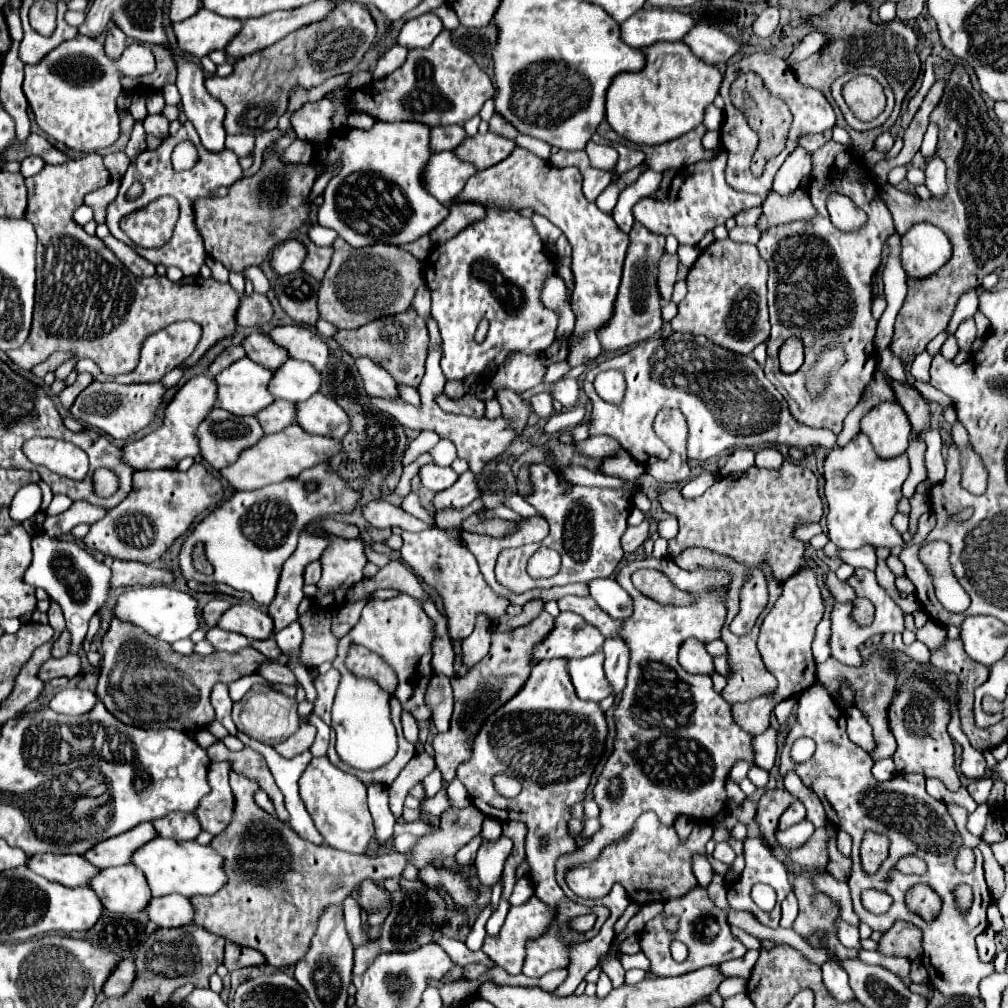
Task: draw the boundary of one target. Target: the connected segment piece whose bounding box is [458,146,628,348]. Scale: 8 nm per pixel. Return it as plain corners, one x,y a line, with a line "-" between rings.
518,146
500,164
488,170
480,170
476,176
472,176
466,182
458,202
480,202
482,206
512,206
518,210
530,206
534,212
546,216
552,224
556,224
574,248
572,272
576,286
570,298
570,308
576,316
576,326
568,340
568,348
580,342
586,332
598,332
608,324
620,286
622,264
628,250
628,234
618,228
610,214
602,212
594,202
588,202
584,198
582,176
578,168
554,168
534,152

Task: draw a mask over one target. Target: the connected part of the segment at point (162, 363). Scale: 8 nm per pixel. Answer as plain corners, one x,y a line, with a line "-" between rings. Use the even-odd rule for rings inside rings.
176,322
176,324
170,324
166,328
162,328
160,332
156,334
150,334
144,342
142,342
142,348
140,348
140,362
138,366
132,370
132,372
126,372
126,374
120,374
120,376
106,376
100,372
100,368
92,362
92,360
80,360
76,364
76,370
78,372
90,372
94,376
94,380
98,382
108,382
108,380
114,380
114,382
120,382
120,384
132,384
132,382
160,382
172,368
180,366
186,358
190,358
190,354
196,350
198,342
200,342
200,336
202,336
202,328
196,324
196,322

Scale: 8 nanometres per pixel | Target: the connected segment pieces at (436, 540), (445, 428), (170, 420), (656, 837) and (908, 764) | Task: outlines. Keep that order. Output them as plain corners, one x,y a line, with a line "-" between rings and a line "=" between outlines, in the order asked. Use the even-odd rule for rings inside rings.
434,526
434,528
422,530
418,534
402,532
402,538
404,538
404,546
400,550
402,558
408,562
408,566
414,572
418,572
422,576
422,580
428,586
432,586
442,596
444,610
448,614
448,632
450,632
452,640
466,638
472,632
476,612
488,612
490,620
494,620
496,616
502,616
506,612
508,600
502,598
502,596
496,596
488,588
488,584
480,576
476,556
472,556
472,552
468,552
460,544
460,534
458,532
-
434,566
440,568
440,572
434,572
432,570
=
442,348
428,352
425,374
418,388
421,396
420,408
414,408
412,404
404,404
404,400
392,400
392,404
388,404
388,400
374,400
372,398
372,404
376,404
376,408
380,408
382,412
386,412
388,416
392,416
394,420
398,420
402,426
406,426
410,430
432,430
440,438
450,440
456,446
458,458
466,458
470,464
470,470
476,474
476,478
480,478
482,466
488,464
490,460
498,458
512,444
512,440
516,438
516,432
512,432
512,428
508,428
508,422
502,416
496,420
488,420
488,418
468,418
462,414
444,412
436,404
436,396
442,394
444,384
446,384
446,378
444,378
440,367
440,358
442,358
=
202,374
202,376
196,376
196,378
188,380
178,390
174,400
168,404
162,428
152,432
152,434
148,434
146,438
134,440
128,446
124,446
124,458
136,470
176,468
176,464
184,456
194,456
196,458
200,454
200,446
198,446
198,438
196,438
196,428
200,426
204,416
210,414
210,410
216,406
216,402
218,402
218,394
216,394
216,382
214,382
212,376
=
644,814
636,822
636,828
630,832
628,840
622,840
620,844
612,844
612,846
604,848
604,852
600,854
600,860
594,860
592,864
582,864
580,868
570,870
568,886
580,898
596,900
596,898
608,894
608,888
612,888
612,884
620,882
628,890
630,898
640,906
646,904
648,900
660,898
660,894
638,894
640,890
646,890
646,892
664,892
666,890
668,900
676,898
676,896
684,896
684,892
680,888
694,888
698,884
692,874
690,858
696,852
706,854
706,842
710,838
712,838
712,826
694,824
692,834
686,840
686,844
680,844
678,834
672,826
660,824
656,820
656,814
=
912,680
910,684
906,684
900,692
896,692
892,706
888,710
888,722
890,722
890,730
898,742
898,750
894,752
894,762
896,762
896,770
900,774
924,774
928,778
940,778
950,792
960,790
960,778
954,770
954,746
952,746
952,738
948,734
948,722
950,722
950,704
946,698
942,698
934,686
926,680

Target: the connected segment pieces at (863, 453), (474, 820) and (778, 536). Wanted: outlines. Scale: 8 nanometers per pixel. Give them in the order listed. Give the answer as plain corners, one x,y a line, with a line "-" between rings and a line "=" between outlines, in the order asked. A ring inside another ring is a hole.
856,434
844,448
834,448
826,462
824,462
824,493
827,499
828,510
827,529
828,538
838,546
838,548
846,548
846,550
854,550
860,548
864,544
872,544
876,548
894,548
904,544
902,536
896,532
896,528
892,528
890,520
896,514
896,506
898,500
902,498
902,484
908,478
910,472
910,462
908,456
896,456
896,458
880,458
874,452
874,446
870,442
870,438
866,434
=
232,772
230,786
236,796
236,820
232,820
232,824
224,830
224,834
214,836
210,844
224,856
228,864
230,880
220,892
216,892
216,896
192,898
192,904
196,908
194,922
230,942
260,950
266,956
268,964
276,968
292,966
300,960
300,956
304,956
304,952
308,952
308,940
312,938
312,932
316,930
316,916
320,914
320,908
324,908
324,904
342,904
342,900
348,894
352,894
354,888
360,884
360,880
370,878
376,882
384,882
386,878
400,878
408,864
416,866
416,870
422,870
428,864
446,862
448,858
454,858
454,854
478,834
480,820
484,820
484,814
472,804
462,810
448,808
440,816
438,832
418,838
410,856
400,854
400,852
380,852
372,856
348,854
348,852
338,852
330,846
316,846
316,844
302,840
288,824
280,822
276,816
270,816
262,808
258,808
254,802
254,794
260,788
256,780
250,780
242,774
=
788,460
780,470
752,466
738,476
720,478
694,500
686,500
676,488
664,490
660,494
660,504
666,512
676,516
680,524
678,534
668,542
668,556
678,556
682,550
692,546
706,546
718,554
732,556
734,560
752,566
752,576
740,592
740,612
734,618
734,630
740,634
752,630
768,602
766,580
758,570
758,564
768,562
774,578
780,582
792,578
806,564
804,542
794,538
794,530
800,524
812,524
822,518
822,500
818,496
816,476
802,464

